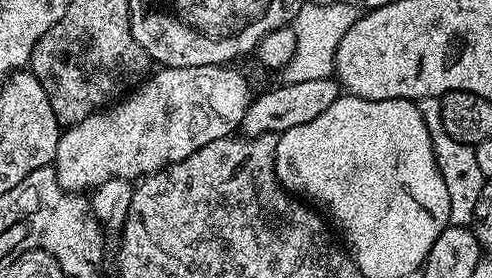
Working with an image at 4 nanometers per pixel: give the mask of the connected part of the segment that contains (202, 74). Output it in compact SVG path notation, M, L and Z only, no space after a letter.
M227 64L157 68L123 99L98 113L92 113L82 119L82 123L67 126L61 132L56 148L54 168L58 183L62 183L62 187L68 192L80 195L97 189L99 185L106 183L106 179L143 179L150 173L157 173L159 169L186 159L194 151L206 147L206 143L214 143L214 139L233 136L246 115L254 89L248 86L247 79L238 70L232 68L236 67Z

